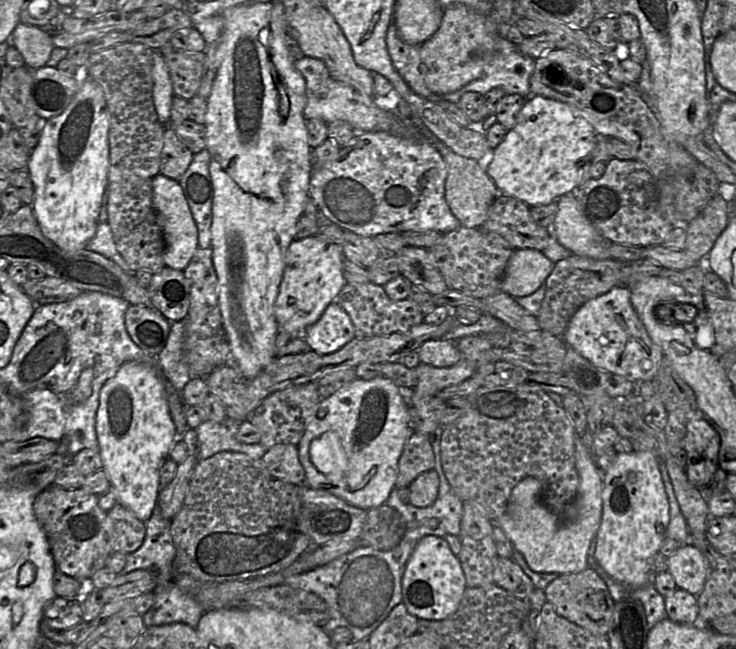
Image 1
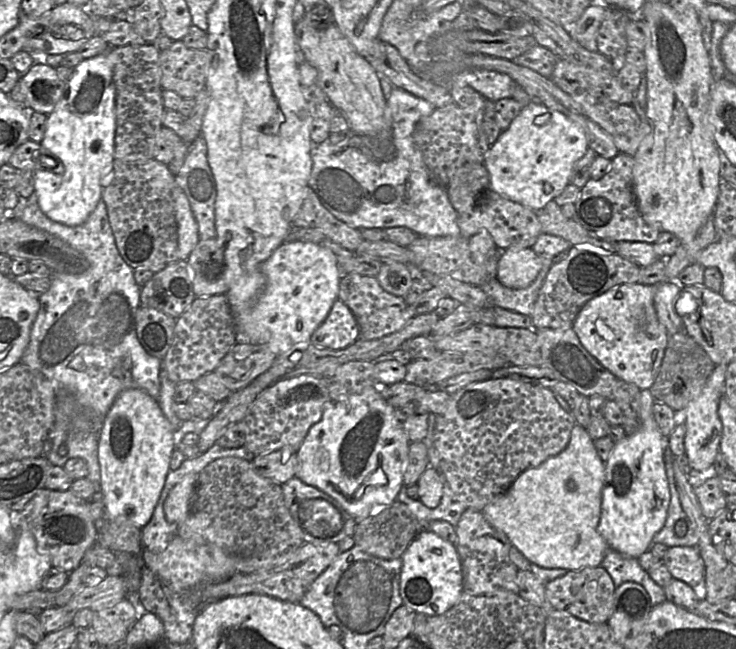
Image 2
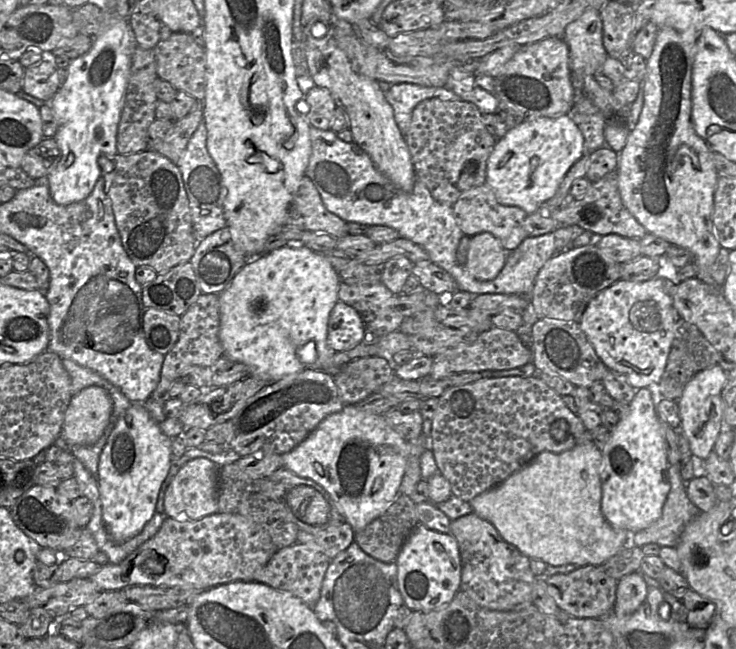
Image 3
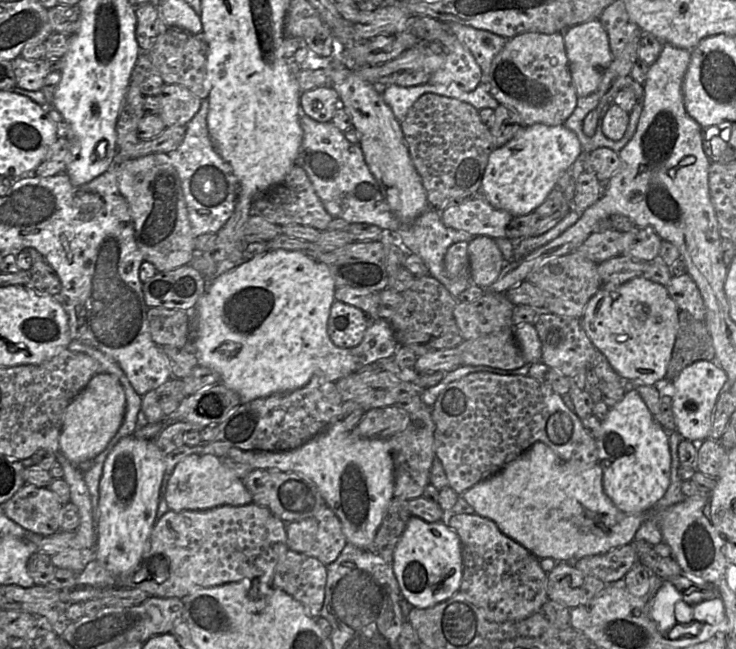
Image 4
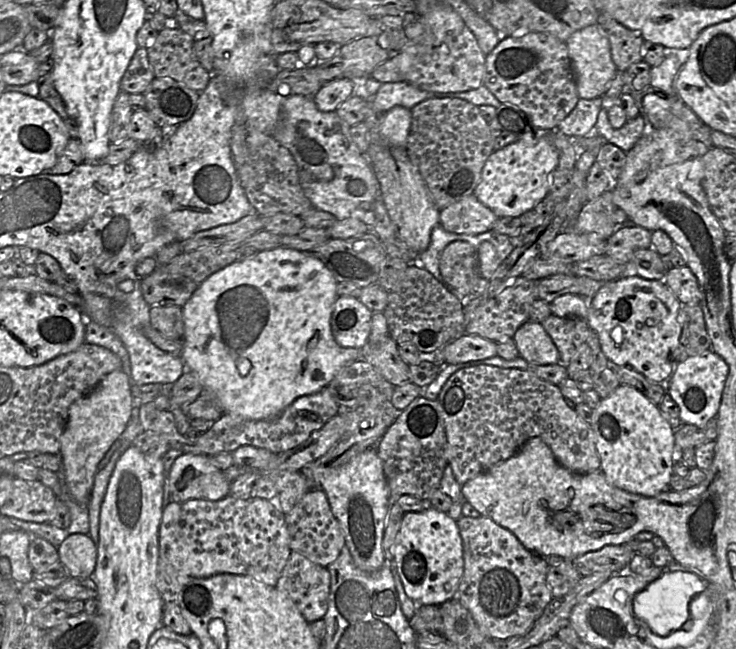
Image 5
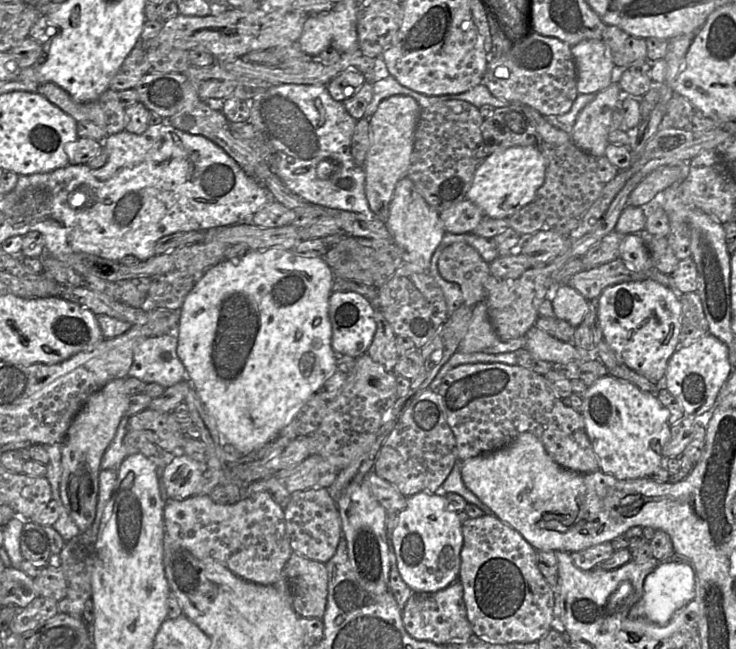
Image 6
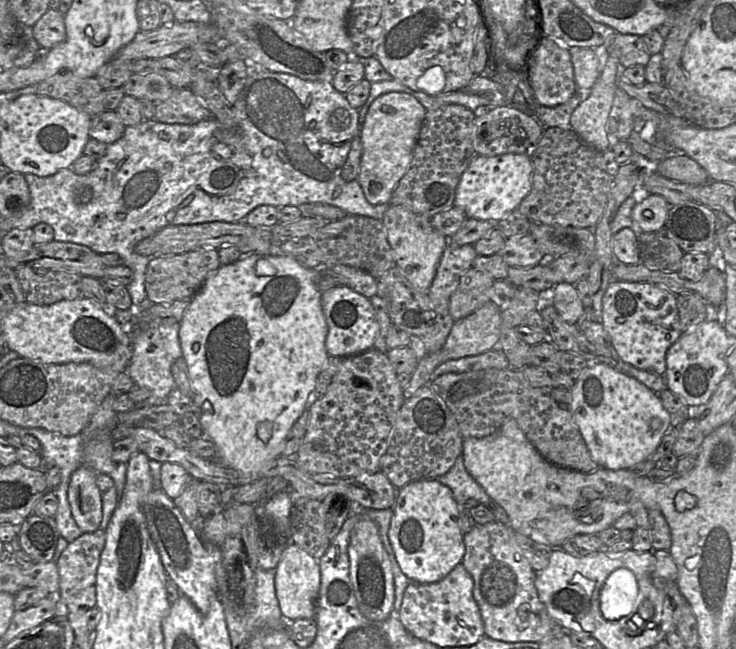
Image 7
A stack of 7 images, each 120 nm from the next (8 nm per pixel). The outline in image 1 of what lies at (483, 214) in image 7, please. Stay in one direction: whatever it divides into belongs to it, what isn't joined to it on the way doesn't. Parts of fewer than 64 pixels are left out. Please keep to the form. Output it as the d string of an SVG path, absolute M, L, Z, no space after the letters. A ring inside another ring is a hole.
M537 95L526 101L515 127L506 133L500 144L493 150L493 159L486 172L502 195L515 197L529 207L547 205L579 188L580 166L594 149L597 136L594 127L579 109Z

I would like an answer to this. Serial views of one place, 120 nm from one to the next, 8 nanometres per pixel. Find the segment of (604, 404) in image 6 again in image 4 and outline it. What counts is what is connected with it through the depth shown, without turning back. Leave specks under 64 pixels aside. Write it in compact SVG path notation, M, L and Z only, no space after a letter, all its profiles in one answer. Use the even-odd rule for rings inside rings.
M635 385L628 387L624 398L609 409L596 442L605 494L622 512L647 513L669 487L671 454L669 433L656 422Z

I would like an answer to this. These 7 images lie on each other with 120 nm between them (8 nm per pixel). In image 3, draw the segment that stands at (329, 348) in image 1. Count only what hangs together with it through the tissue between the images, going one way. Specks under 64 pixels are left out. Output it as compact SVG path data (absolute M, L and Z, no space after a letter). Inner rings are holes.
M339 301L328 319L328 346L337 351L347 351L366 338L367 330L360 314L351 306Z

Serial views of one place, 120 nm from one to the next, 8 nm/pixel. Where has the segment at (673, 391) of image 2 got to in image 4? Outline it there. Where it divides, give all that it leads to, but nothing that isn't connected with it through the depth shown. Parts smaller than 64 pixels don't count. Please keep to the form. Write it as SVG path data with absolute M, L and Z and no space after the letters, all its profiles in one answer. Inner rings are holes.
M685 310L679 311L678 320L675 344L665 375L665 379L670 381L696 361L715 360L715 349L705 321L695 319Z

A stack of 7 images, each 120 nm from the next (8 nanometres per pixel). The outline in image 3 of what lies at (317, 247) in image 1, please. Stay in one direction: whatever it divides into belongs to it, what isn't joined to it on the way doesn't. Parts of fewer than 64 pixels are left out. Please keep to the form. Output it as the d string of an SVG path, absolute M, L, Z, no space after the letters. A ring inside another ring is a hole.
M284 246L261 256L248 257L248 261L229 286L219 294L221 317L219 337L223 355L245 364L250 376L267 383L299 373L307 367L335 373L331 367L332 358L337 351L328 346L327 333L328 319L338 302L341 282L338 271L331 263L305 246L299 248ZM307 343L313 343L315 348L315 360L312 365L307 365L298 356L299 350Z

